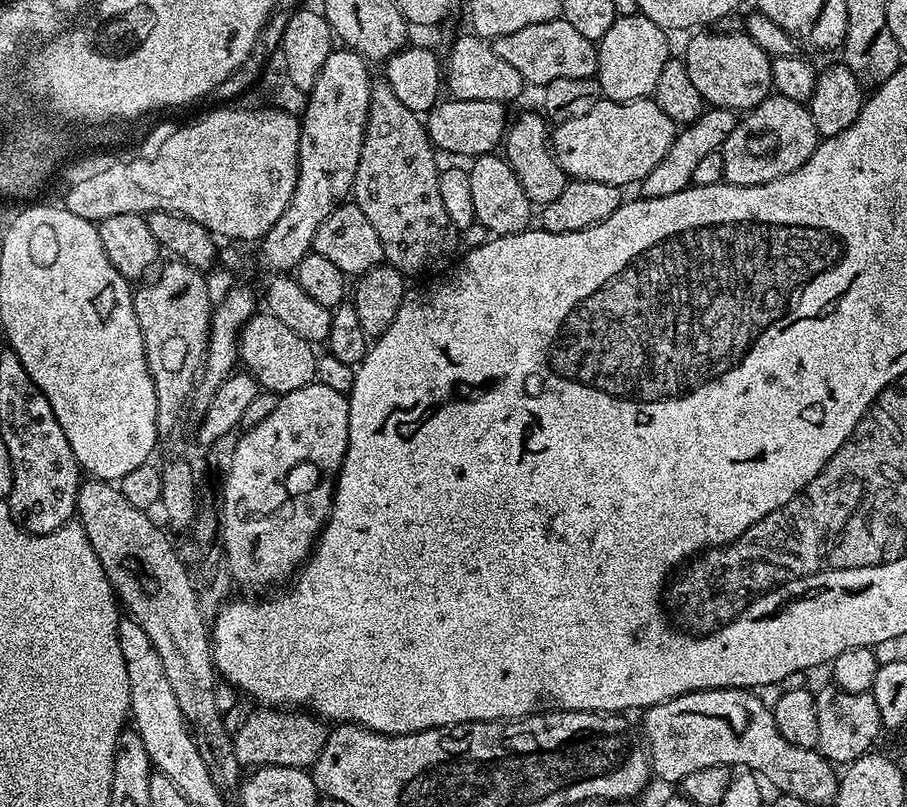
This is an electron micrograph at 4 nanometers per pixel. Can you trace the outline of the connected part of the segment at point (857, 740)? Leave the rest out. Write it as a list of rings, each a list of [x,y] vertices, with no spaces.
[[[835,686],[815,693],[818,710],[818,742],[815,749],[821,752],[834,766],[847,766],[868,752],[873,751],[876,739],[884,728],[878,714],[878,702],[874,702],[871,691],[846,693]]]

